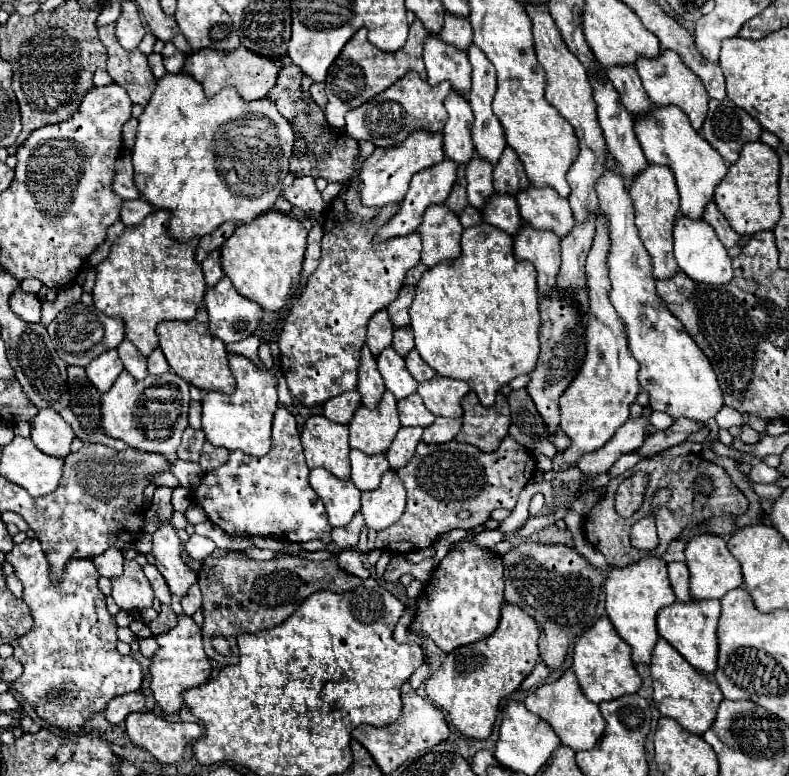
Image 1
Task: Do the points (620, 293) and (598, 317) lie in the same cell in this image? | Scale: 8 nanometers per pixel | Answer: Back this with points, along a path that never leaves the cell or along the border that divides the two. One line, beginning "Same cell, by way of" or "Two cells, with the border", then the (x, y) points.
Two cells, with the border (610, 240), (607, 268), (611, 289), (608, 297), (612, 307), (614, 307), (622, 320), (627, 344), (634, 359)

